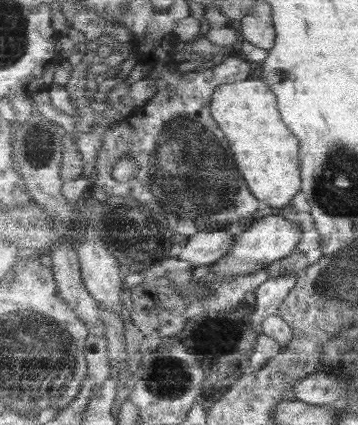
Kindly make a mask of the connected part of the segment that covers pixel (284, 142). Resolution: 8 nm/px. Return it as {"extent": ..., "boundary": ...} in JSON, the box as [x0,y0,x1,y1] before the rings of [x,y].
{"extent":[212,79,304,208],"boundary":[[[245,79],[239,82],[219,86],[212,100],[212,110],[216,121],[231,140],[231,148],[239,158],[240,171],[247,174],[247,182],[257,198],[273,208],[285,208],[302,192],[304,180],[301,180],[301,140],[291,132],[291,128],[283,122],[279,112],[278,94],[263,79]]]}

